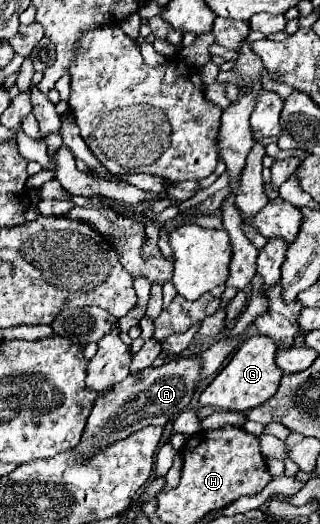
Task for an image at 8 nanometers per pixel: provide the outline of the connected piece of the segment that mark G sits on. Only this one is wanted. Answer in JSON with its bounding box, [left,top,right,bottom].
[200,336,282,412]

